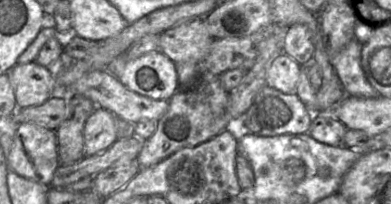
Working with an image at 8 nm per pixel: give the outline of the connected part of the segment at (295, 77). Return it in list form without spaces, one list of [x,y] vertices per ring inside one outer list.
[[[282,53],[274,59],[268,73],[268,86],[284,94],[296,93],[302,66],[290,56]]]

